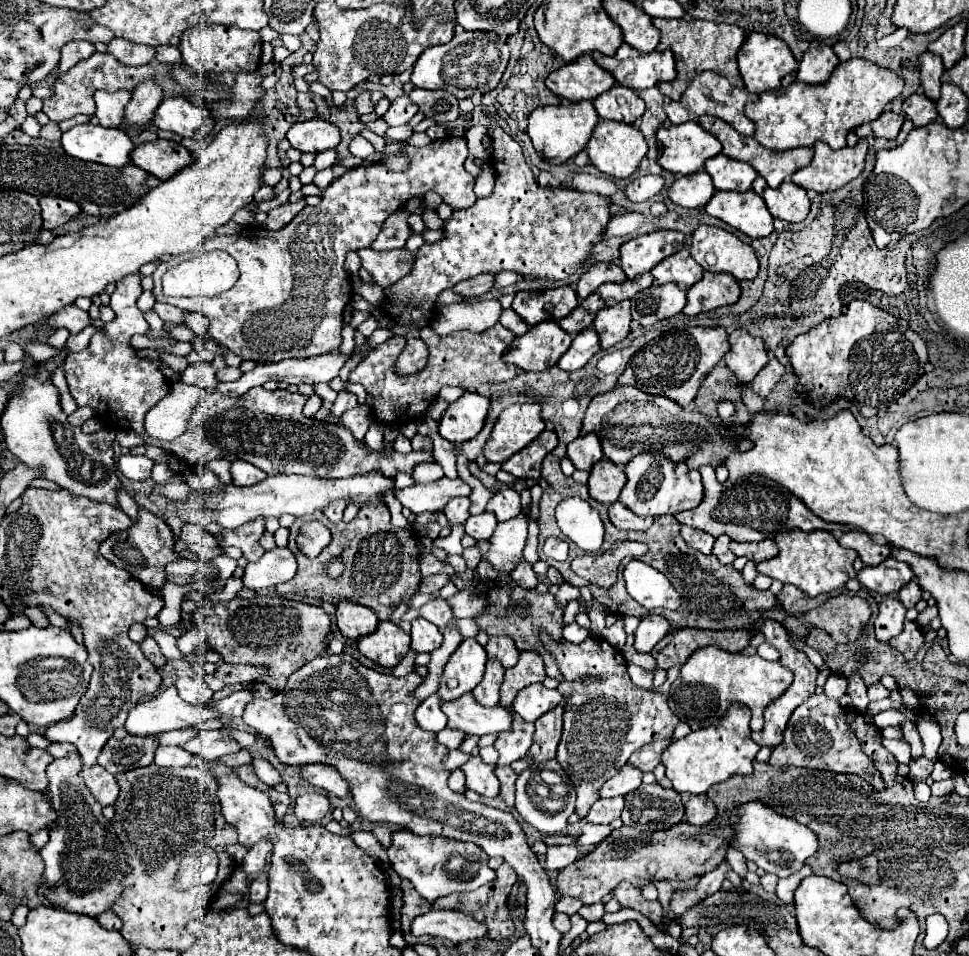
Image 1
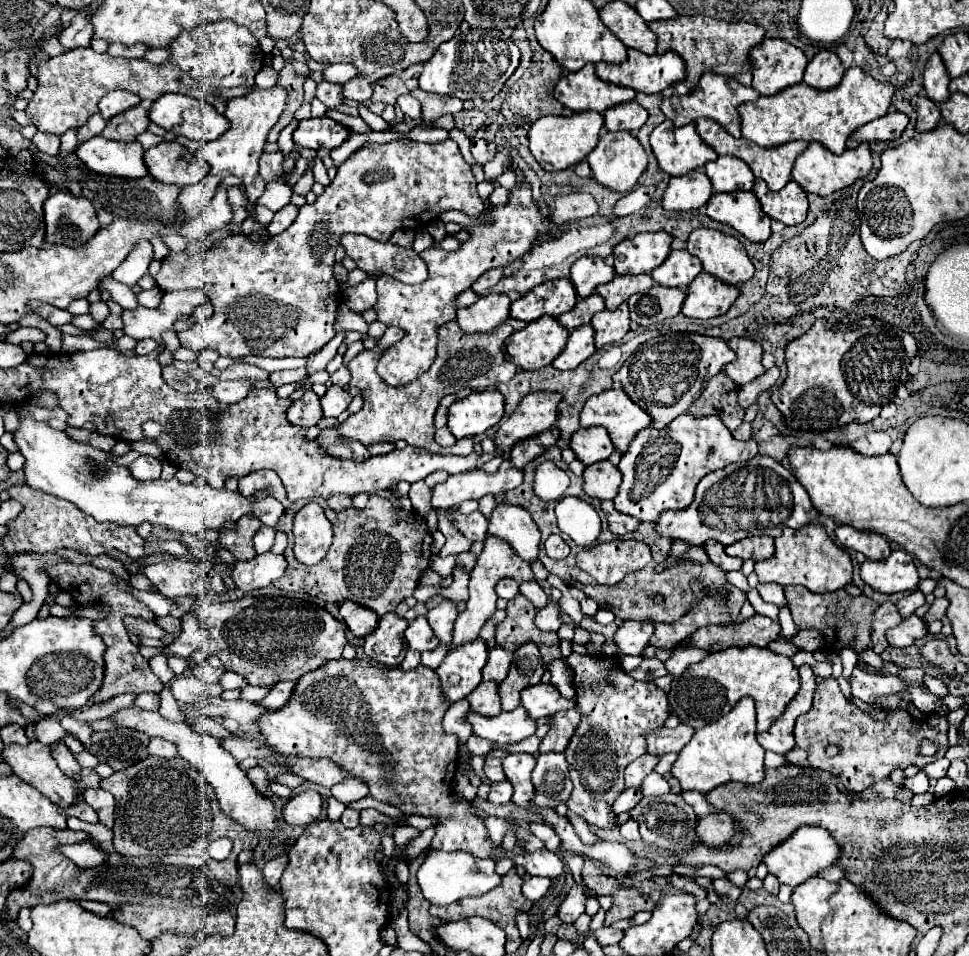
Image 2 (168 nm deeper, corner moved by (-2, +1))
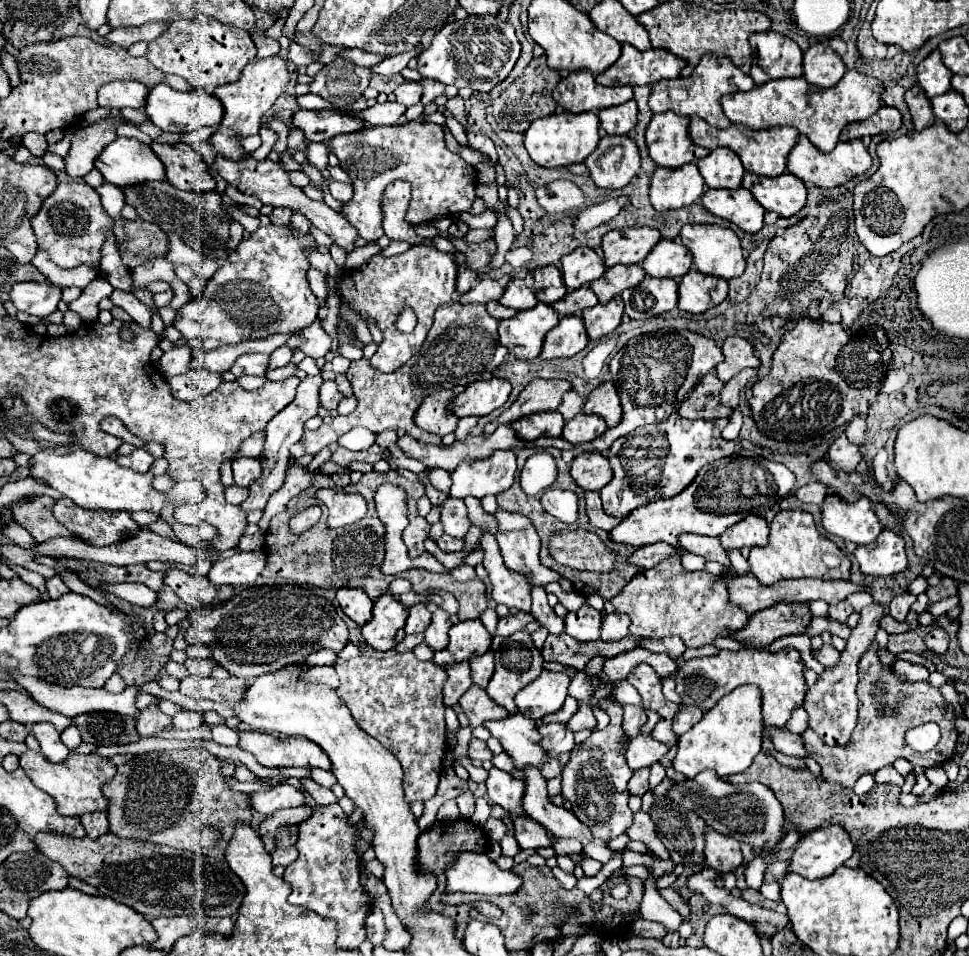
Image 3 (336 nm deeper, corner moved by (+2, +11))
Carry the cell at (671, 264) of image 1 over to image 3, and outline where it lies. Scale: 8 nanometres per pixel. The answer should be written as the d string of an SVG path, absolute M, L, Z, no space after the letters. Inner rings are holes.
M662 239L642 263L644 271L652 277L678 279L692 269L692 255L684 245Z

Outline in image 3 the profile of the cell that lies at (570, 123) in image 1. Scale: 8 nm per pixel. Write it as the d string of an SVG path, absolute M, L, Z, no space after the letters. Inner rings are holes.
M552 113L546 117L540 117L530 123L528 131L524 133L524 145L530 153L530 157L542 165L542 167L568 167L572 163L582 163L592 149L596 149L600 135L598 135L600 123L598 115L592 113Z

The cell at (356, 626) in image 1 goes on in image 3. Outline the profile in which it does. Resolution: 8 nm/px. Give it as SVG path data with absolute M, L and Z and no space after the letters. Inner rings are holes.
M338 589L338 603L342 611L358 625L364 625L372 617L372 601L360 589Z

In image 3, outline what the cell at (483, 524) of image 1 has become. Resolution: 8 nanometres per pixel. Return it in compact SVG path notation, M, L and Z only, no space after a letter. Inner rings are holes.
M448 497L442 503L442 511L440 511L440 521L444 525L444 533L452 535L452 537L464 537L466 531L470 529L470 517L468 517L468 509L464 505L464 499L456 499L456 497Z

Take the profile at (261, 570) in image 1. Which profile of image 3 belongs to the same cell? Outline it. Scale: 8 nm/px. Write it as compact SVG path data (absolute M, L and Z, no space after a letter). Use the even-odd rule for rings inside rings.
M264 549L250 553L236 553L230 559L218 561L212 565L208 579L214 585L236 585L236 587L252 587L262 569L268 563L268 555Z

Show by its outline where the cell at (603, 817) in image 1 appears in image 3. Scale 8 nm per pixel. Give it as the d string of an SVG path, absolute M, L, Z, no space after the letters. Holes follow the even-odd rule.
M638 769L632 779L628 781L628 791L630 795L638 795L642 797L646 791L648 791L648 775L650 775L650 769Z

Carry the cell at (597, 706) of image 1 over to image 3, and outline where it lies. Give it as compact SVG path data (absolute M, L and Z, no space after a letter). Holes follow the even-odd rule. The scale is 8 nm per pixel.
M610 695L600 701L600 707L610 715L610 723L604 731L592 731L582 745L574 745L570 751L570 759L562 769L562 797L572 803L572 813L592 829L592 835L608 841L624 833L632 823L626 789L632 771L624 757L630 739L622 731L622 705Z

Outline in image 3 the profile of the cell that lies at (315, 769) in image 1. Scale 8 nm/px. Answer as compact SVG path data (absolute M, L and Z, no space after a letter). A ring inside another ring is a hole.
M240 731L240 747L248 753L252 753L260 765L264 767L320 767L320 769L332 769L332 763L328 755L312 741L304 737L284 737L276 733L262 733L262 731Z

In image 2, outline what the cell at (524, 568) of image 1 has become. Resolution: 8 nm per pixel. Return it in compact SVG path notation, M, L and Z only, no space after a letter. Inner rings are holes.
M528 581L528 583L520 583L520 593L530 599L530 603L536 603L534 607L544 609L548 605L548 595L542 591L542 587L536 581Z

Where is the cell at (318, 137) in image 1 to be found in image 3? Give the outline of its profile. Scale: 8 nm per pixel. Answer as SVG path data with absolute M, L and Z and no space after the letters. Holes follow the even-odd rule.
M298 111L292 117L292 125L304 131L308 141L328 143L332 137L342 133L354 133L364 127L360 119L338 111Z

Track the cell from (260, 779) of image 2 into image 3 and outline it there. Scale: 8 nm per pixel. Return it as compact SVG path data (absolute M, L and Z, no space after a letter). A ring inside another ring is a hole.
M176 749L176 751L154 751L154 753L142 753L142 755L136 755L136 757L132 757L128 763L118 765L118 767L116 767L116 775L114 775L108 783L104 783L104 787L102 787L104 797L108 799L110 833L114 833L114 835L118 835L118 837L130 837L130 839L140 837L140 841L152 841L152 843L172 845L172 847L176 847L176 849L182 849L182 841L188 839L188 843L190 843L190 841L192 841L190 835L192 835L196 829L204 827L204 823L206 823L206 825L216 825L216 827L222 829L222 833L224 833L224 841L222 841L222 845L220 845L220 855L224 855L224 851L226 851L226 847L228 847L228 843L230 843L230 839L232 839L232 835L234 835L236 825L238 825L238 823L248 823L248 825L252 823L250 795L248 795L248 793L240 793L240 791L230 789L230 787L228 787L228 781L230 781L230 777L226 777L226 775L222 773L222 761L220 761L218 757L214 757L214 755L210 755L206 749Z

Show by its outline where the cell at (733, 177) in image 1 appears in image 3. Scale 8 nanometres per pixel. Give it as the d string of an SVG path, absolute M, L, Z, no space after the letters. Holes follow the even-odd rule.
M724 147L714 149L710 151L708 157L700 159L696 165L708 187L738 189L742 183L742 175L744 175L742 161L730 149L724 149Z

